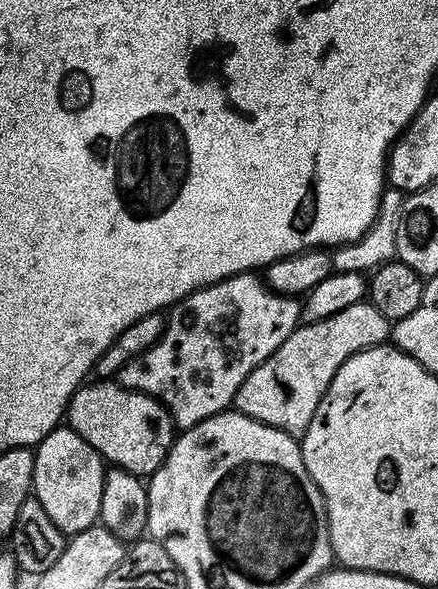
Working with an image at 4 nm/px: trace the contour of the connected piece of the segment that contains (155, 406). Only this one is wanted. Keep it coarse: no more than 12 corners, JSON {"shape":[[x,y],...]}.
{"shape":[[112,379],[81,385],[66,425],[141,479],[178,436],[161,401]]}

